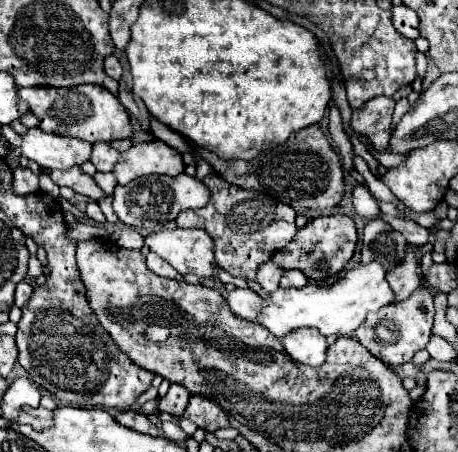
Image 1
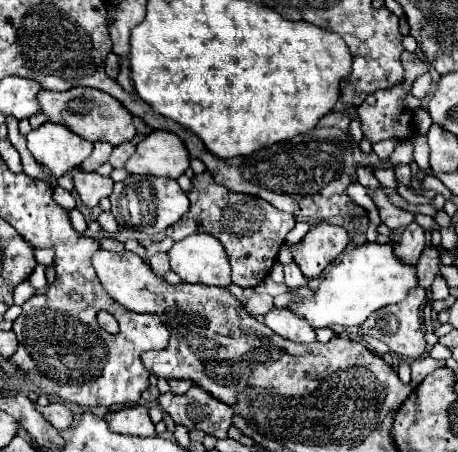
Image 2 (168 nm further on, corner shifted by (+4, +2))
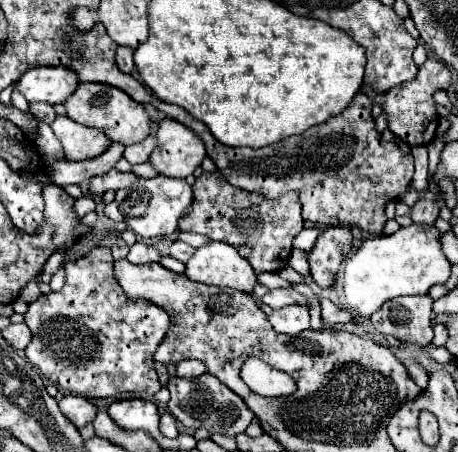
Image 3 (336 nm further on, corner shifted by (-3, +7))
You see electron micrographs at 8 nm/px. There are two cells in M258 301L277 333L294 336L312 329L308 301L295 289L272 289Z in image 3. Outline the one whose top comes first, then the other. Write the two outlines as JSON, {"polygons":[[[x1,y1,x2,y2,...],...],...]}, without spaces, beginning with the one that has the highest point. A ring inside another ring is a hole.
{"polygons":[[[279,288,268,291,265,296,258,300,259,304,264,304,272,309,286,307,286,305,308,305,305,296,291,288]],[[264,304,259,306,277,333,294,336,312,329,308,305,286,305,279,309]]]}

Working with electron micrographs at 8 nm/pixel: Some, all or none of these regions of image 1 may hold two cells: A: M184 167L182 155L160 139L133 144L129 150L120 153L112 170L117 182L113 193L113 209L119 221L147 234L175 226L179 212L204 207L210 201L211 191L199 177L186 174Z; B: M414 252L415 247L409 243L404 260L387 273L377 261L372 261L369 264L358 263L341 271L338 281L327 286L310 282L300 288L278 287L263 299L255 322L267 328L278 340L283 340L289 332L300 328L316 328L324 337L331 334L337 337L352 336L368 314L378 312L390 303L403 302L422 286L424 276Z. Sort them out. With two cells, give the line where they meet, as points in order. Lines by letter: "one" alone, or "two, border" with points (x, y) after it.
A: two, border (184, 172), (182, 171), (177, 175), (149, 173), (136, 177), (128, 183), (117, 185)
B: two, border (387, 273), (386, 281), (393, 293), (393, 302)

